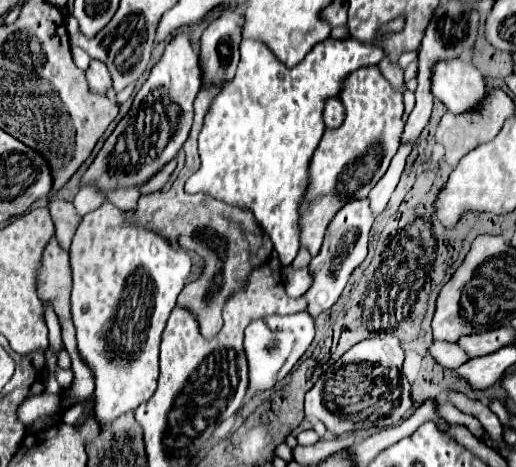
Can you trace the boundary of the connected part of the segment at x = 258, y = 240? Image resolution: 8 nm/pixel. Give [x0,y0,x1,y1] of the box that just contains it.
[124,173,273,339]

